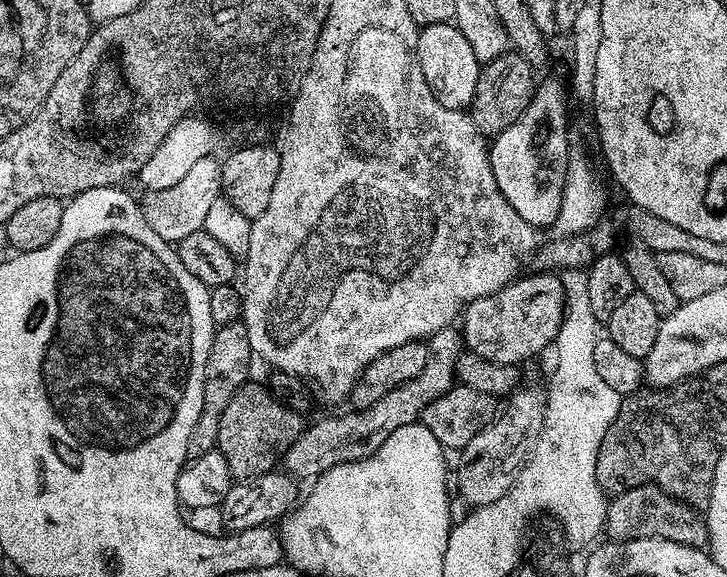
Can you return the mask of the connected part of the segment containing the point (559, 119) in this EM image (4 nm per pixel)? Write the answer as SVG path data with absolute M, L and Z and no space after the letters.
M541 79L536 86L536 92L532 96L530 106L518 118L518 122L510 122L506 130L502 130L497 136L491 137L488 157L490 158L490 170L494 170L494 182L498 182L498 190L514 206L514 210L526 222L537 230L547 229L553 225L558 216L558 210L562 203L563 187L566 186L568 158L568 100L569 93L566 84L560 80Z

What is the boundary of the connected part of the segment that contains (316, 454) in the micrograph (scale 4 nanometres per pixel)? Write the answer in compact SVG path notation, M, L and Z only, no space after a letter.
M456 326L443 328L428 337L426 343L428 346L426 366L422 366L422 374L418 374L418 378L390 390L390 394L386 394L386 398L378 398L378 402L374 402L374 406L347 410L348 412L342 413L341 416L332 416L329 420L318 421L317 424L309 423L305 427L304 433L286 450L286 454L282 458L283 467L293 477L309 476L309 478L315 478L334 466L361 460L374 454L374 450L378 450L378 446L382 446L382 442L386 442L386 438L390 438L390 434L394 434L394 430L398 430L398 426L417 423L426 410L426 406L430 406L430 402L434 402L436 398L442 398L442 394L449 392L457 383L456 367L458 366L458 358L462 355L461 329Z

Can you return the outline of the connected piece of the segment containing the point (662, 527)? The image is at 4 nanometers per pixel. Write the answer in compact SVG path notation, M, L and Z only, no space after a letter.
M656 484L634 486L608 500L608 513L604 519L604 532L609 541L658 538L678 542L682 546L704 548L708 542L708 521L697 509L675 500Z

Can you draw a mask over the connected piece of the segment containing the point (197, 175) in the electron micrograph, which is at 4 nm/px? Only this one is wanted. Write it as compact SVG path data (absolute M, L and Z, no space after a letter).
M215 155L202 158L194 170L188 171L174 186L166 190L145 191L142 196L142 207L146 222L150 222L150 230L158 234L158 238L169 242L178 242L186 238L186 234L201 231L206 222L206 213L214 202L214 198L222 195L220 190L220 165L221 161Z

